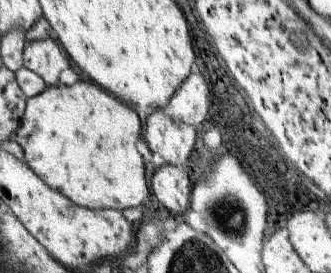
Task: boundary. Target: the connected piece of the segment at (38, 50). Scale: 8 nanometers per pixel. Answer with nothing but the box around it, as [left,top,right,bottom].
[23,37,69,85]

